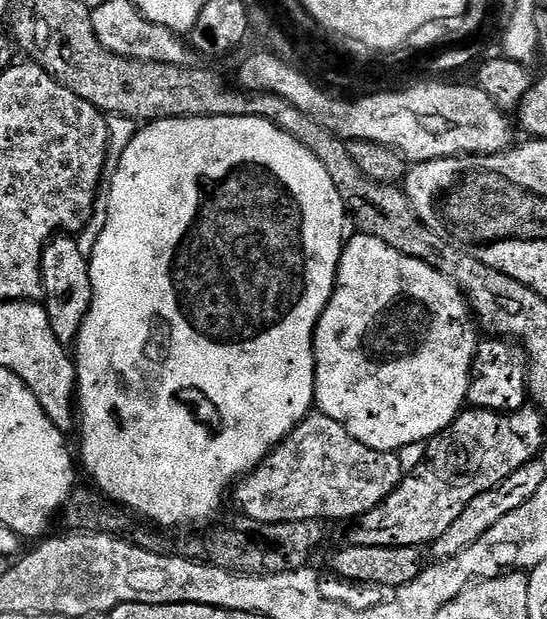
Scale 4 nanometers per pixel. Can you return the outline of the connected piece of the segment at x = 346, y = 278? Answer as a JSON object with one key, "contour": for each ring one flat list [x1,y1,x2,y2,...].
{"contour":[[356,235,344,244,343,254,339,260,339,274,335,276,335,289,331,292,331,298,327,304,327,310,321,315,321,319,315,328,315,405,318,412,329,415,329,419,337,419,337,423,341,423,341,427,345,427,345,431,349,431,349,435,353,435,361,443,365,443,365,447,373,447,377,451,385,451,393,453,404,449,406,445,421,445,430,442,432,439,447,432,447,428,454,423,455,418,464,412,467,405,467,392,469,391,469,383,471,382,471,365,475,362,475,350,479,348,480,338,477,334,477,325,473,320,470,305,463,292,459,290,458,285,454,281,450,281,445,275,441,275,441,271,437,271,433,267,429,267,425,263,421,263,421,259,413,259,409,255,401,255,401,251,397,251,393,247,389,247,385,243,381,243,381,239,376,237,368,237,366,235]]}

